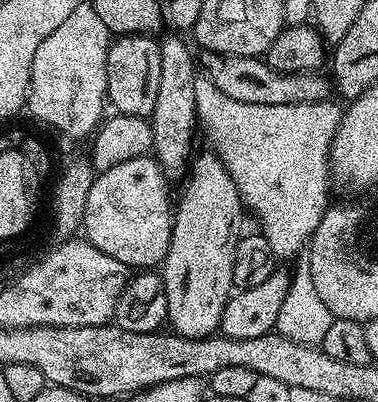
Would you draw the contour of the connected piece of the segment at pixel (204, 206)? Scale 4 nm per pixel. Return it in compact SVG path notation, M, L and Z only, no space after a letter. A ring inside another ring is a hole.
M213 150L200 152L198 151L192 157L188 165L189 181L186 182L185 189L181 192L181 201L176 201L175 204L171 244L165 255L164 265L159 272L161 279L165 281L167 310L169 311L168 323L170 325L173 323L172 331L176 335L190 338L211 336L220 329L225 303L234 291L235 246L241 241L243 235L243 229L241 229L243 205L231 174L225 169L224 162L220 160L216 152Z

